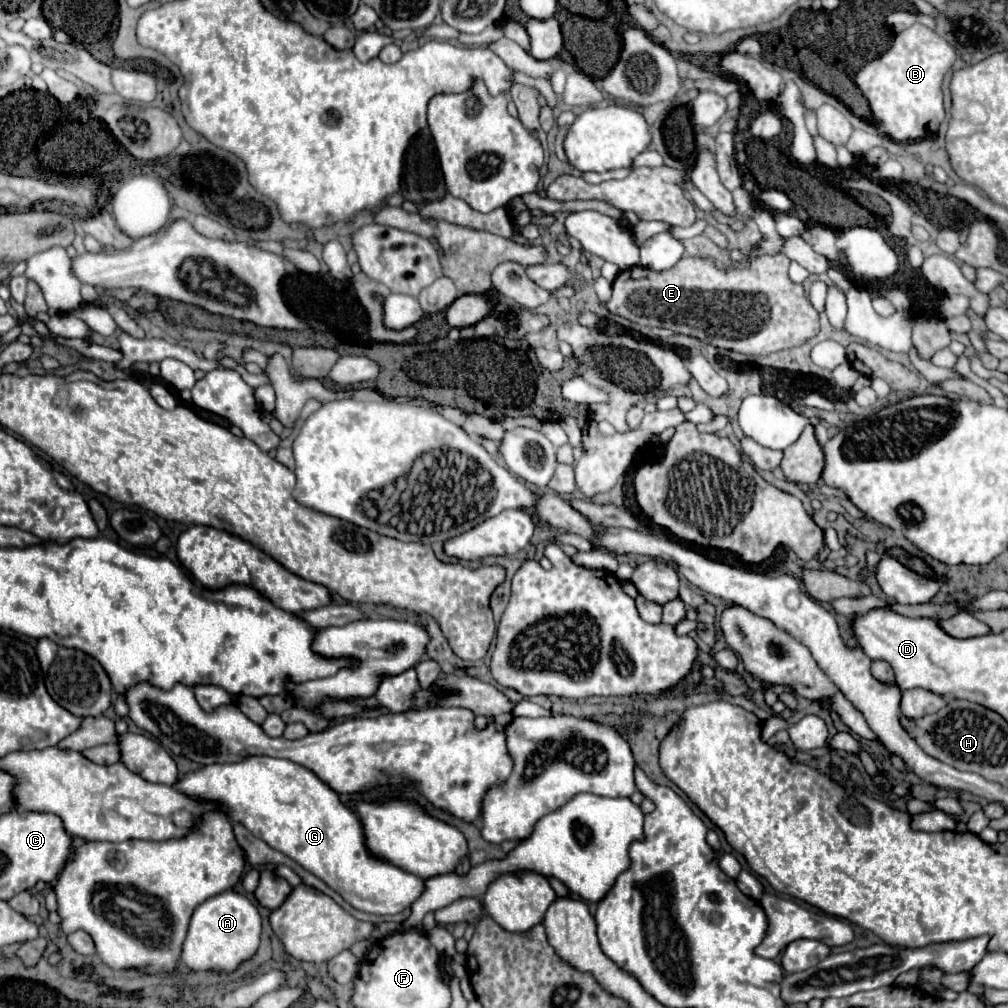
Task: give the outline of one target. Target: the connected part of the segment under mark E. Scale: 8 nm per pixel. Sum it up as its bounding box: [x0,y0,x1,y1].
[601,254,819,356]

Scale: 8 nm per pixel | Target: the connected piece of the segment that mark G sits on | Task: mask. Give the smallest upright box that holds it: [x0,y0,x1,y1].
[175,756,425,914]

